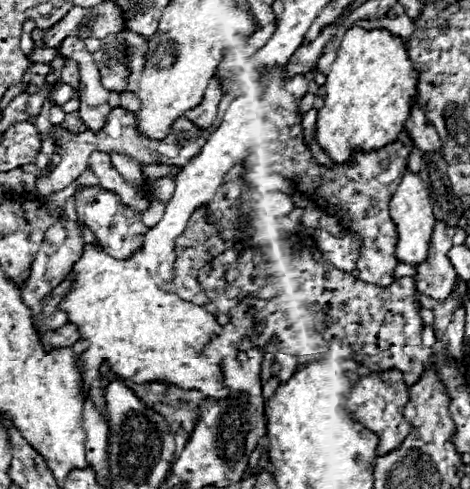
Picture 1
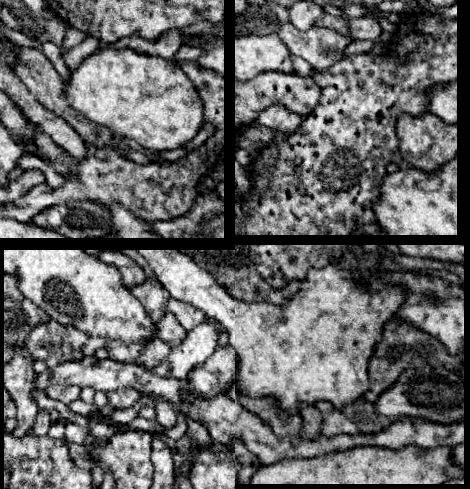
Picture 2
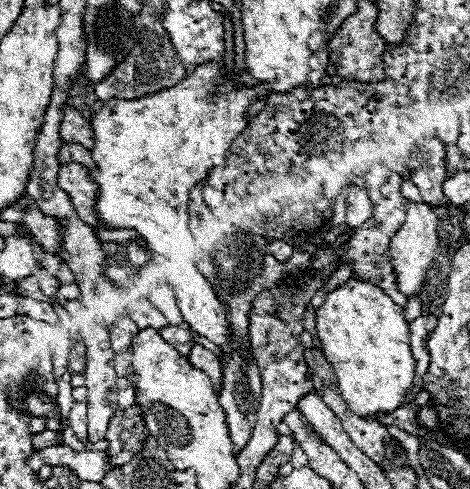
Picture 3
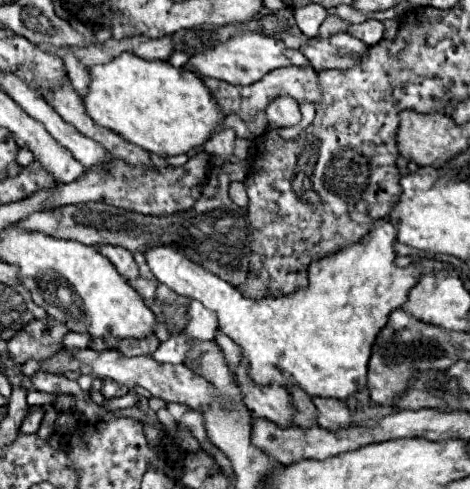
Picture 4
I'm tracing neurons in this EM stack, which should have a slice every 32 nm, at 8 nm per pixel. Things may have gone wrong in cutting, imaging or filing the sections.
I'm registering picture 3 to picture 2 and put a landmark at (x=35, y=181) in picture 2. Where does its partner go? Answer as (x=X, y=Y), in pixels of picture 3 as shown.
(x=279, y=445)

